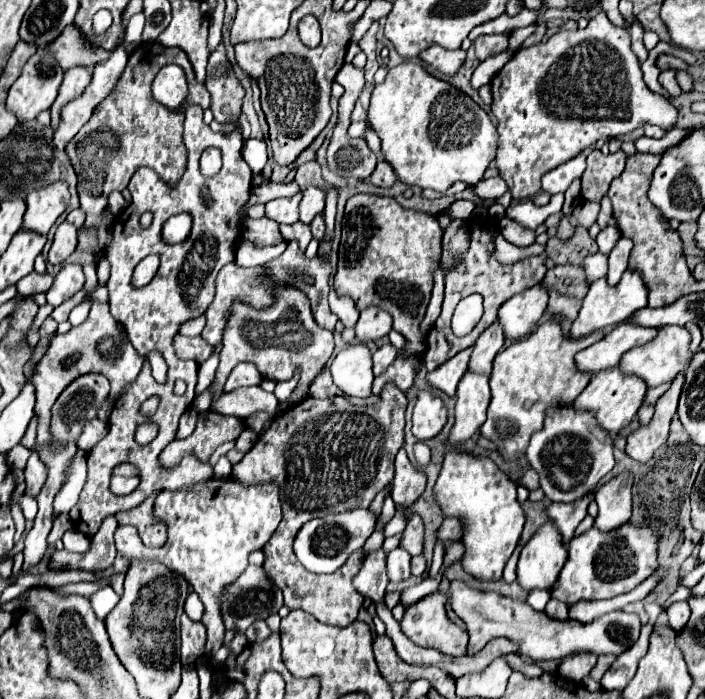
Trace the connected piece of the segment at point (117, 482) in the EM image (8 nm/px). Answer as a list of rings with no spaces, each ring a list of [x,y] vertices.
[[[112,476],[112,484],[110,484],[110,488],[112,488],[114,494],[122,494],[122,496],[126,496],[128,492],[134,492],[134,490],[138,488],[138,484],[140,484],[140,478]]]

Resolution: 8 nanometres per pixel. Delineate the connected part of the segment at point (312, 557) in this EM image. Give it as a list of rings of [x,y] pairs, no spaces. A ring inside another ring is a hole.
[[[354,508],[342,514],[328,514],[324,518],[314,518],[306,522],[298,532],[294,542],[294,552],[306,570],[314,574],[332,574],[340,566],[344,566],[344,562],[352,552],[364,546],[364,542],[372,536],[376,528],[376,522],[378,516],[366,508]]]

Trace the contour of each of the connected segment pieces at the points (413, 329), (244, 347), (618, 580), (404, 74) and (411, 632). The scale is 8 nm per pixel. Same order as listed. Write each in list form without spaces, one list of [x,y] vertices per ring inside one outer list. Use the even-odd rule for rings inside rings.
[[[356,194],[348,198],[344,210],[334,288],[338,294],[348,294],[358,310],[378,306],[392,314],[394,330],[406,338],[400,354],[422,354],[426,350],[426,334],[420,330],[420,322],[430,300],[432,274],[440,252],[442,228],[436,216],[406,210],[388,196]]]
[[[280,288],[278,290],[278,302],[272,308],[266,310],[254,310],[246,304],[236,304],[232,316],[228,318],[226,330],[224,330],[224,348],[220,352],[220,366],[216,370],[216,378],[212,382],[214,386],[214,400],[222,394],[222,386],[230,374],[230,370],[240,362],[252,362],[256,364],[258,372],[268,380],[290,380],[294,372],[300,372],[298,388],[292,392],[286,402],[279,403],[278,414],[283,414],[289,408],[300,404],[300,400],[308,398],[308,388],[312,380],[318,376],[318,372],[324,368],[328,358],[334,352],[334,340],[332,332],[320,328],[310,312],[310,300],[304,292],[296,288]]]
[[[628,522],[612,532],[590,528],[568,544],[568,560],[552,588],[552,596],[566,606],[580,600],[604,600],[626,594],[642,584],[658,568],[658,528]]]
[[[416,62],[390,68],[386,80],[374,86],[368,124],[382,142],[384,160],[408,186],[440,192],[458,180],[476,184],[496,156],[498,132],[488,114],[470,96],[430,76]]]
[[[432,592],[428,596],[424,596],[422,600],[418,600],[416,604],[412,604],[400,622],[402,632],[416,646],[434,648],[446,656],[464,656],[466,648],[468,648],[468,632],[462,630],[460,626],[456,626],[454,622],[450,622],[450,618],[446,616],[446,600],[448,600],[448,596],[444,592]]]

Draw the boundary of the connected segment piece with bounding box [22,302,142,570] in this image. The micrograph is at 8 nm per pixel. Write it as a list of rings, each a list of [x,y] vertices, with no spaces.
[[[92,302],[92,310],[86,318],[84,324],[80,324],[78,328],[72,328],[68,334],[58,334],[52,338],[48,352],[44,354],[44,358],[38,362],[36,372],[32,376],[32,382],[36,386],[36,408],[34,414],[38,418],[38,436],[36,436],[36,446],[34,450],[38,452],[40,460],[44,460],[44,466],[48,468],[48,478],[44,484],[44,490],[40,490],[40,494],[36,496],[38,500],[38,514],[34,520],[32,530],[26,534],[26,548],[24,548],[24,568],[28,570],[30,566],[38,564],[40,558],[44,556],[44,550],[48,546],[46,538],[48,532],[52,528],[54,522],[54,496],[58,494],[58,490],[64,486],[66,480],[66,472],[68,472],[68,460],[76,456],[76,444],[54,444],[52,434],[50,434],[50,408],[54,406],[56,398],[62,394],[62,390],[74,382],[78,376],[88,374],[88,372],[100,372],[110,380],[110,396],[112,400],[120,398],[120,392],[126,384],[134,382],[136,376],[140,374],[142,368],[142,360],[136,354],[136,350],[132,348],[132,344],[124,338],[124,330],[120,328],[120,324],[116,324],[116,320],[112,318],[108,304],[104,302]]]

